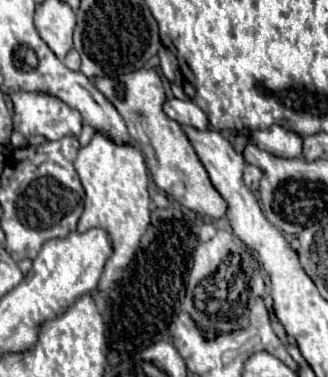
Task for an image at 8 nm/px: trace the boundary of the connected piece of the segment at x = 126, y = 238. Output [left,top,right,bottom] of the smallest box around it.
[76,131,150,297]

